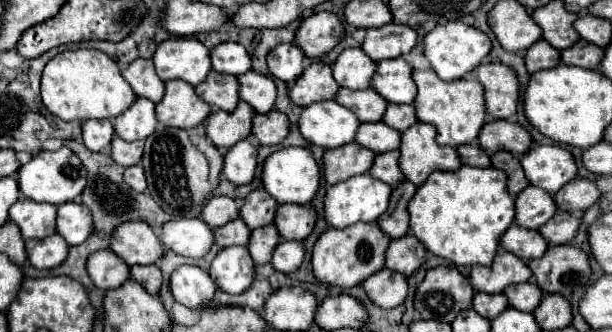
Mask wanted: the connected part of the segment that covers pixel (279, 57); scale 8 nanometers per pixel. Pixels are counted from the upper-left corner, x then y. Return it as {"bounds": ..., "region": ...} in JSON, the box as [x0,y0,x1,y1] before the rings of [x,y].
{"bounds":[268,43,304,85],"region":[[[292,43],[278,45],[268,55],[268,71],[272,73],[272,77],[282,79],[284,83],[290,85],[302,75],[304,71],[302,61],[304,61],[304,53],[296,45]]]}

